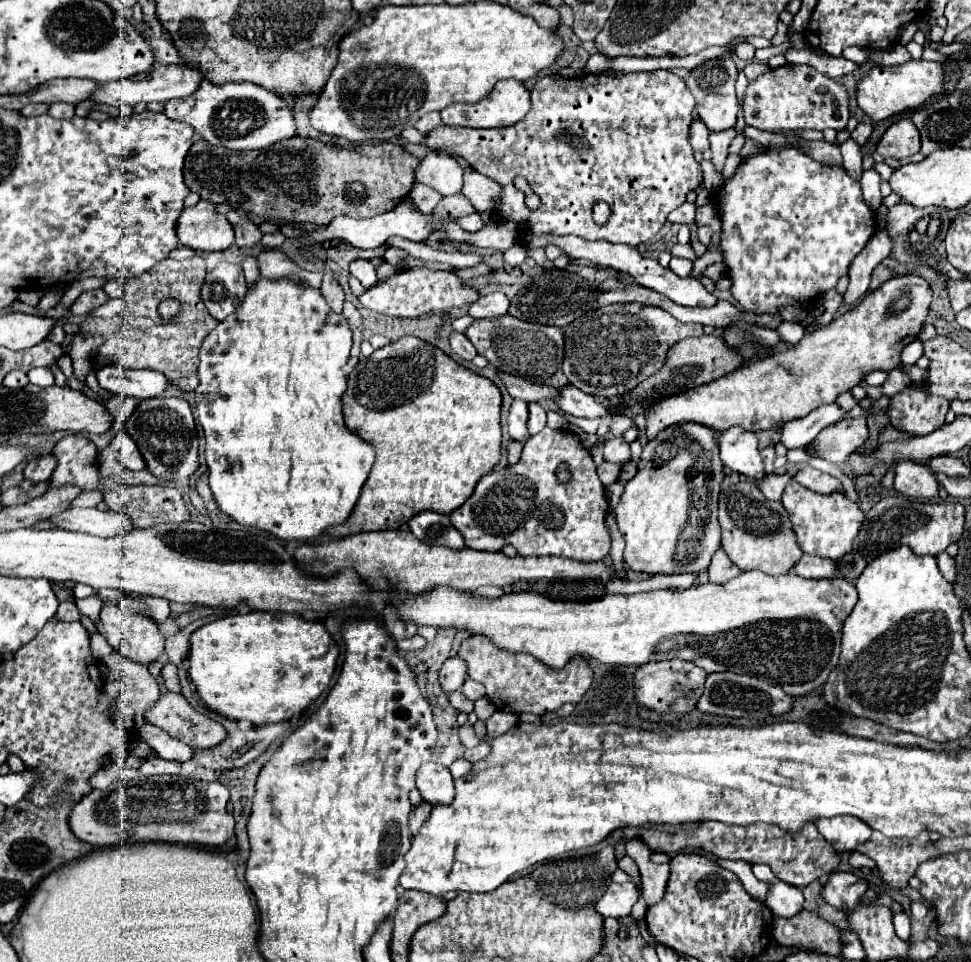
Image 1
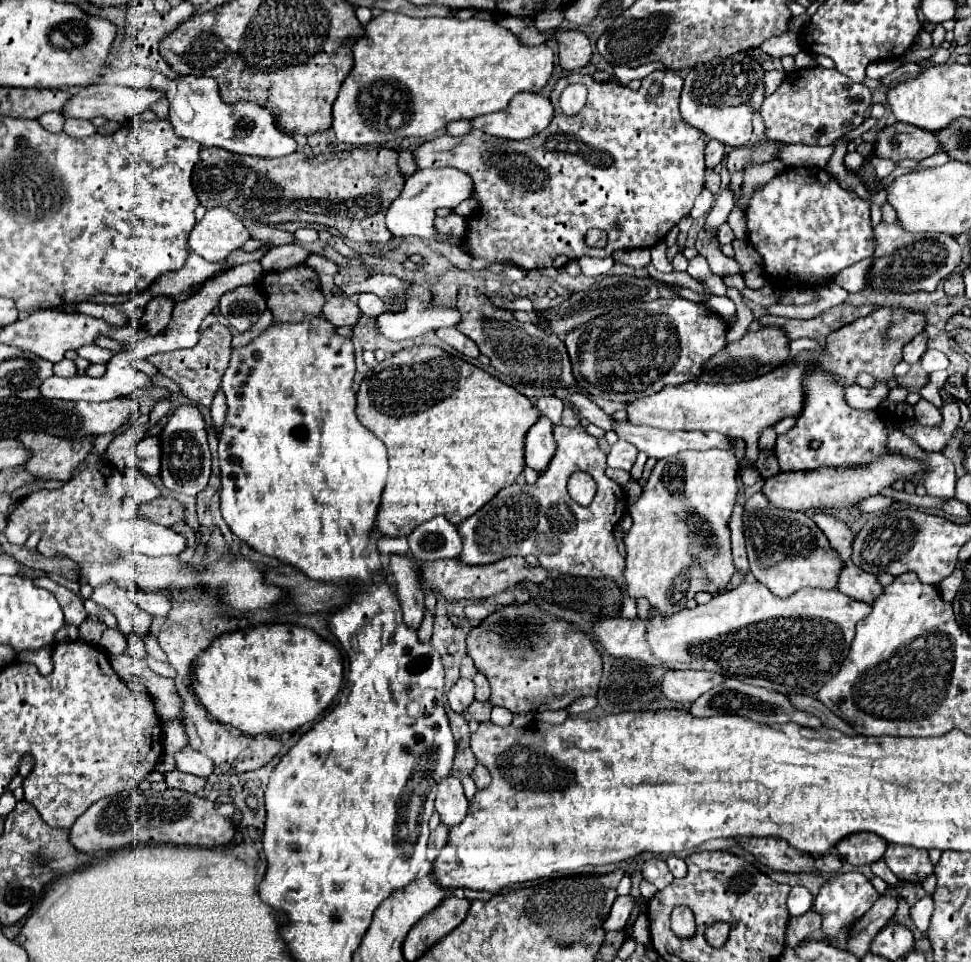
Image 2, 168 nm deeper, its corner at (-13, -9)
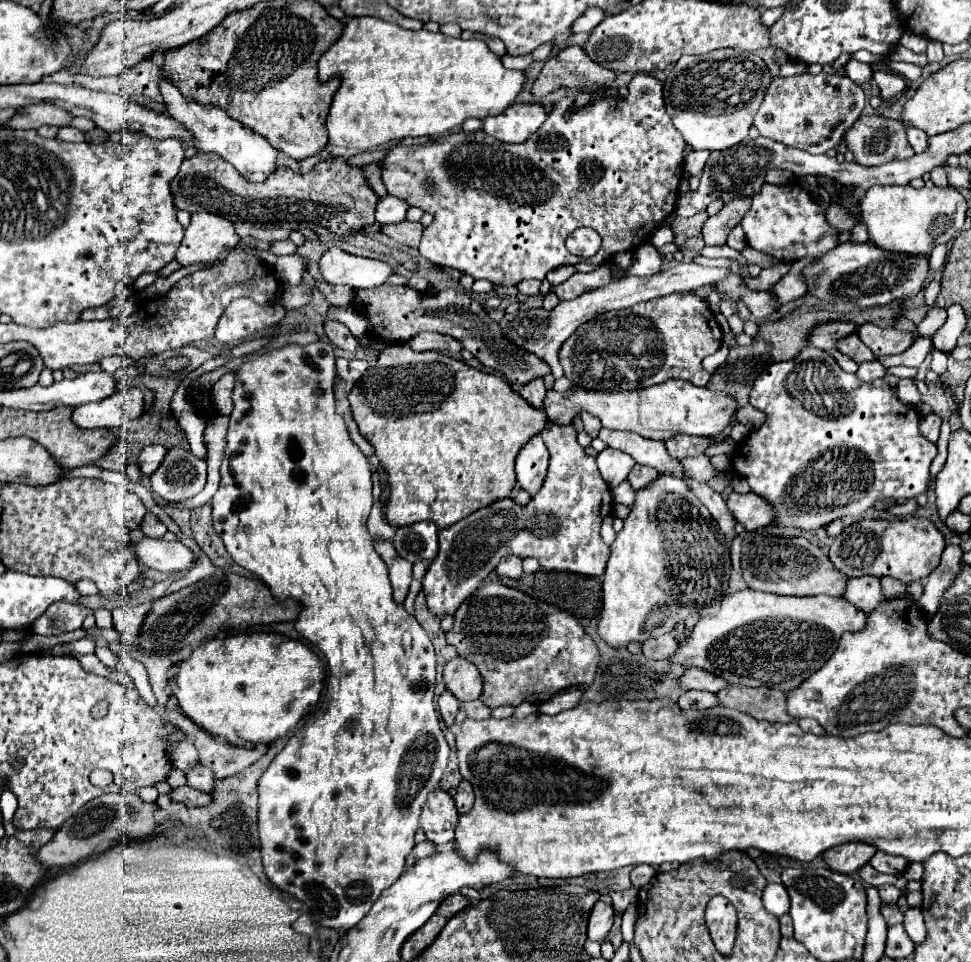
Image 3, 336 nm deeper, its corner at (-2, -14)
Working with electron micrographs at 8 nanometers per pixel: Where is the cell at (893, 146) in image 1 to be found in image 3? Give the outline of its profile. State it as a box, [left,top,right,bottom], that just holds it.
[844,116,914,166]

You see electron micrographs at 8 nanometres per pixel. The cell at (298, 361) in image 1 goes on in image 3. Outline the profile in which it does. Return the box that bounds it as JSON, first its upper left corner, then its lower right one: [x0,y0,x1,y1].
[212,340,450,934]

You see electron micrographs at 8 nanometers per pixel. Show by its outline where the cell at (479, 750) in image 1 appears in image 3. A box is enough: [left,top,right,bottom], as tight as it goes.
[454,780,474,814]

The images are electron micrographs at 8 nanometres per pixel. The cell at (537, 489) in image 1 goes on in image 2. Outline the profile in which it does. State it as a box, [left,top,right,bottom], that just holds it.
[457,425,627,579]

